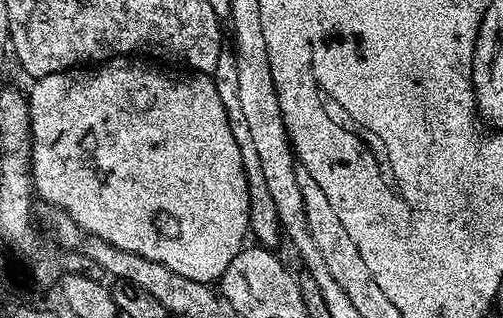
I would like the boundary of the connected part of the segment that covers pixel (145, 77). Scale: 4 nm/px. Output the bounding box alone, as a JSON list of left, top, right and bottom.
[29,59,249,283]

